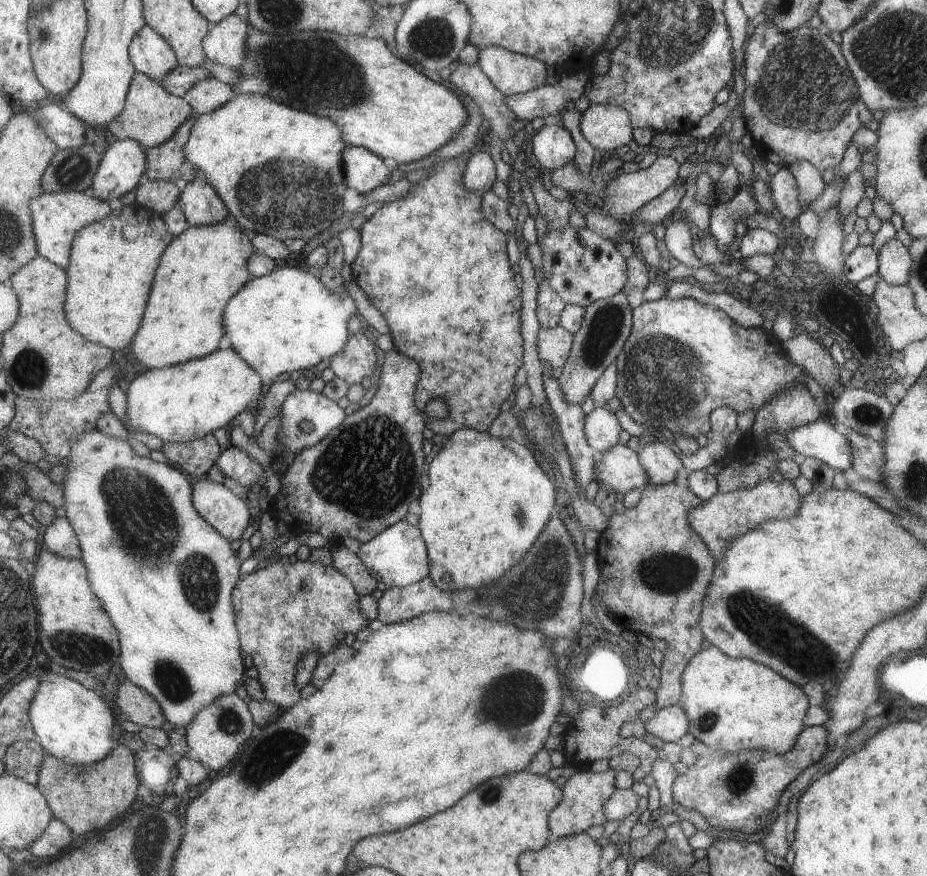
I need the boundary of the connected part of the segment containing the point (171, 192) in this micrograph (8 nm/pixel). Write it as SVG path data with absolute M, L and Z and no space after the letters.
M146 178L137 188L135 203L163 216L178 205L181 197L175 181Z

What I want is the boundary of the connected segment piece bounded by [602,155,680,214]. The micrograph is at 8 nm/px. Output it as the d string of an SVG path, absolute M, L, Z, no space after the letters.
M659 155L651 166L631 174L621 174L603 185L603 210L610 214L636 212L649 200L662 195L678 178L680 164L671 156Z

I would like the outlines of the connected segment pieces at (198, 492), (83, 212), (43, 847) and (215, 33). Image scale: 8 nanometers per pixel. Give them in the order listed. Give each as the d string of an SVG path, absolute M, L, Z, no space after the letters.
M201 478L193 485L194 505L199 514L210 522L227 540L242 540L252 515L247 502L225 488L223 484Z
M61 190L37 196L31 204L31 210L39 255L59 267L69 269L75 236L78 236L87 224L106 220L107 216L114 212L115 206L117 206L116 203L100 200L91 191Z
M55 817L47 826L47 831L43 832L43 835L39 836L39 840L35 840L34 844L27 846L26 850L39 858L51 858L51 856L57 856L71 842L73 842L73 832L69 830L65 822Z
M231 14L227 19L213 25L206 40L203 40L208 61L220 64L227 69L239 69L247 60L247 38L251 35L251 24L249 20L243 20L239 14Z

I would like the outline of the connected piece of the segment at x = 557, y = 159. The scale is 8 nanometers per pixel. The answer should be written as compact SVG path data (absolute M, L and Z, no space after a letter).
M544 126L531 138L533 156L541 167L553 171L574 159L575 146L570 133L562 126Z

